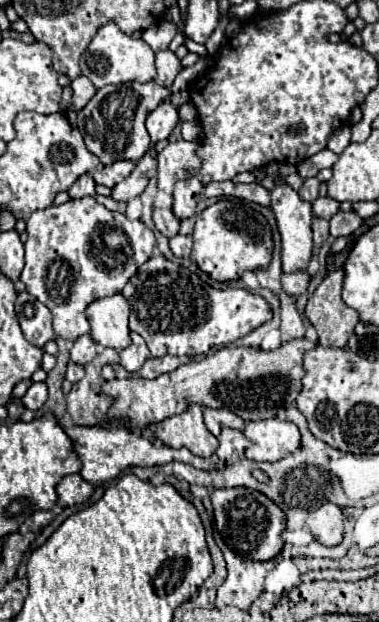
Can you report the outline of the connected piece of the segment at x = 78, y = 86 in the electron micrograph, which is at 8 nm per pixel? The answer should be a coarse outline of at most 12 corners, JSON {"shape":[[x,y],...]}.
{"shape":[[78,76],[72,86],[68,120],[74,124],[78,110],[96,94],[86,76]]}

